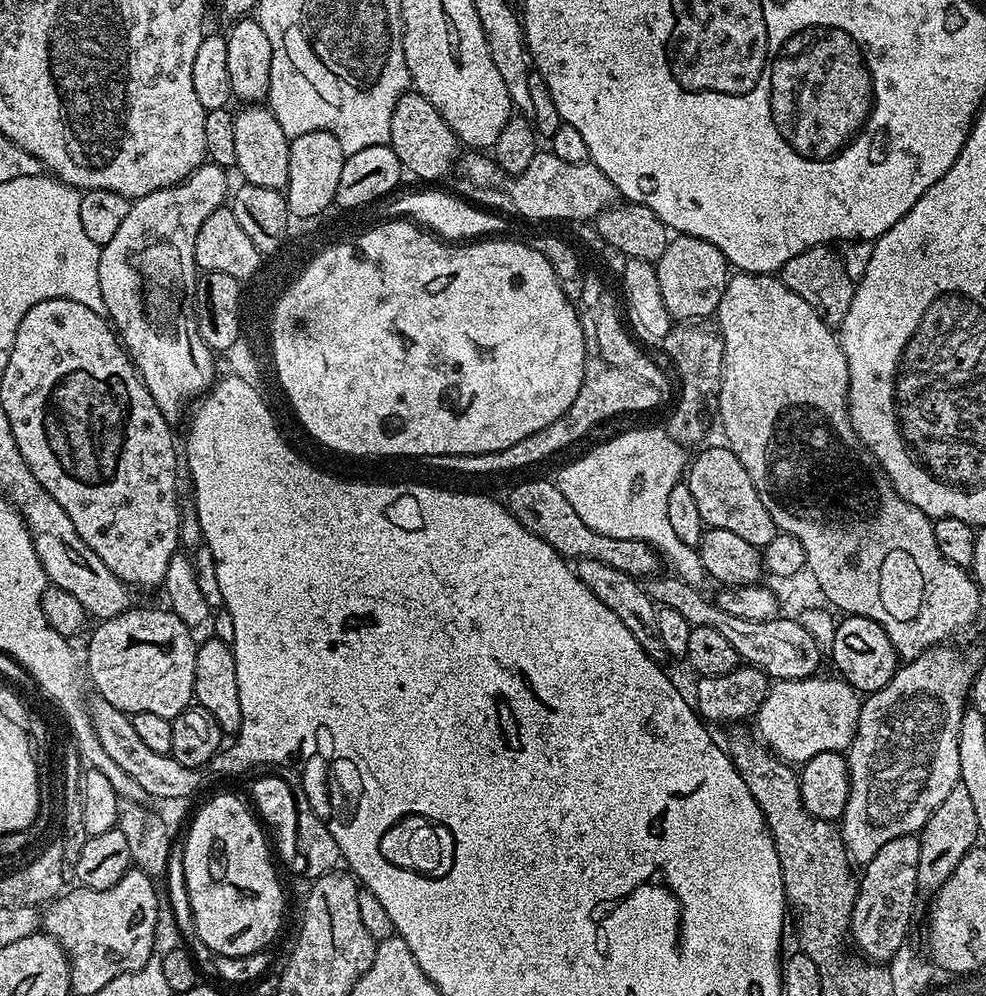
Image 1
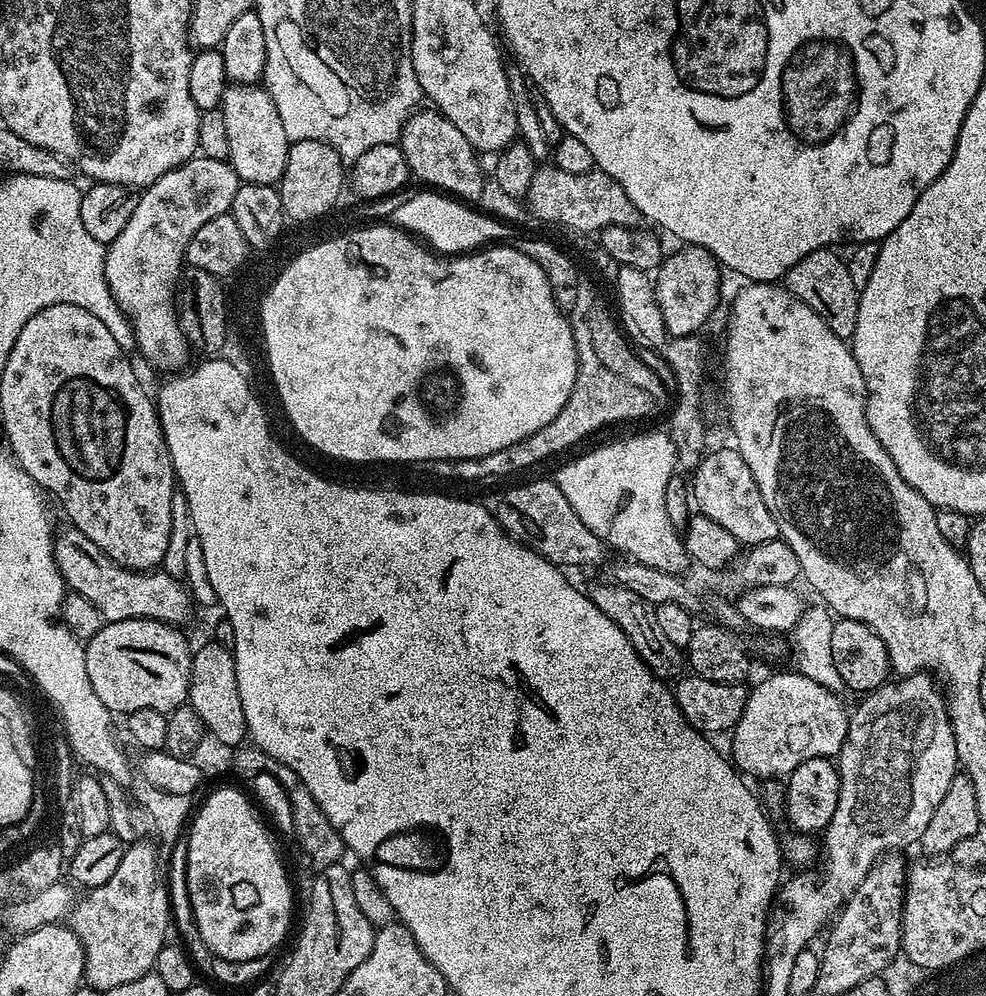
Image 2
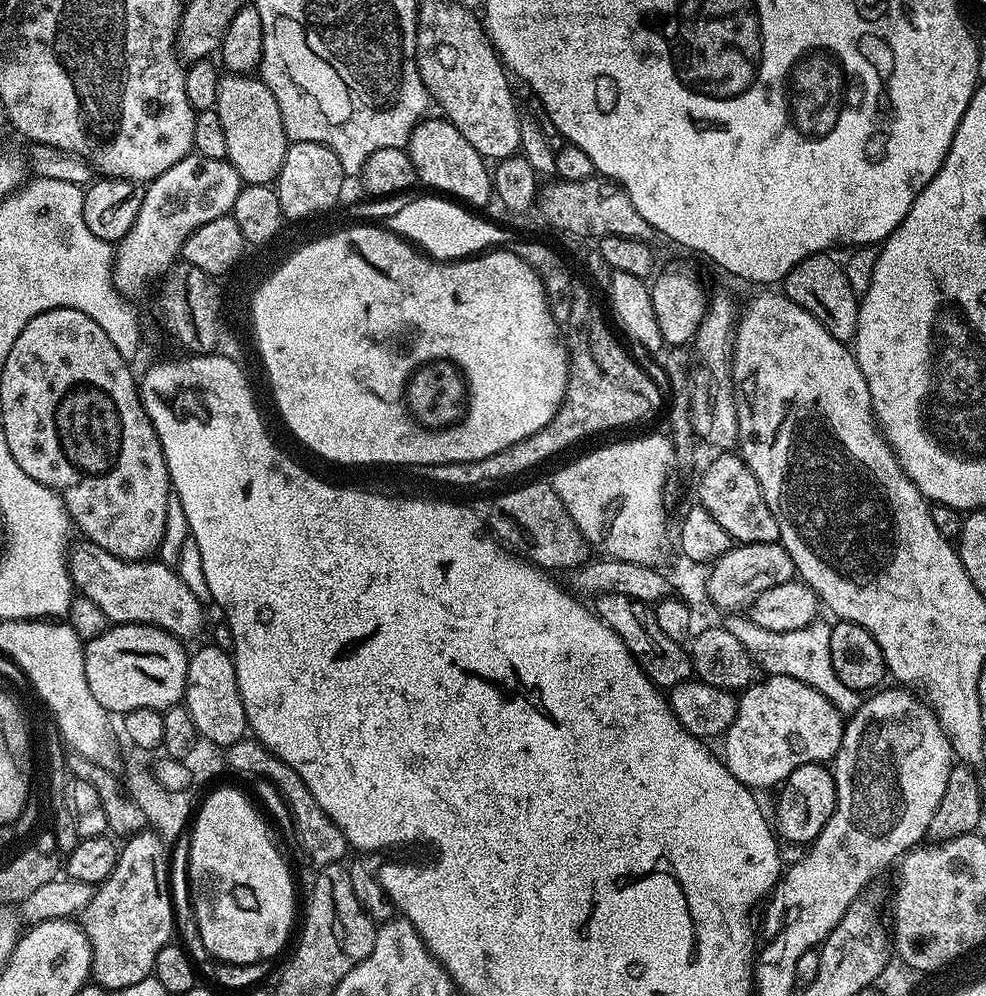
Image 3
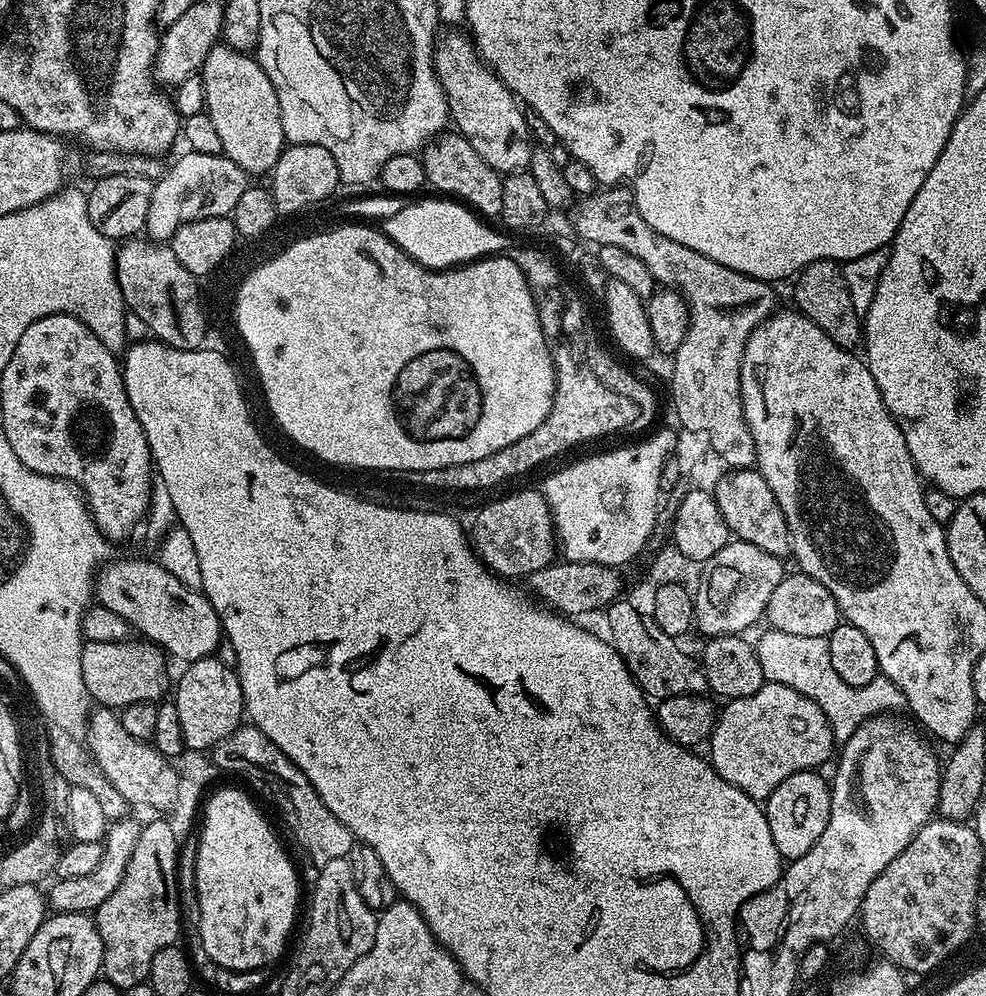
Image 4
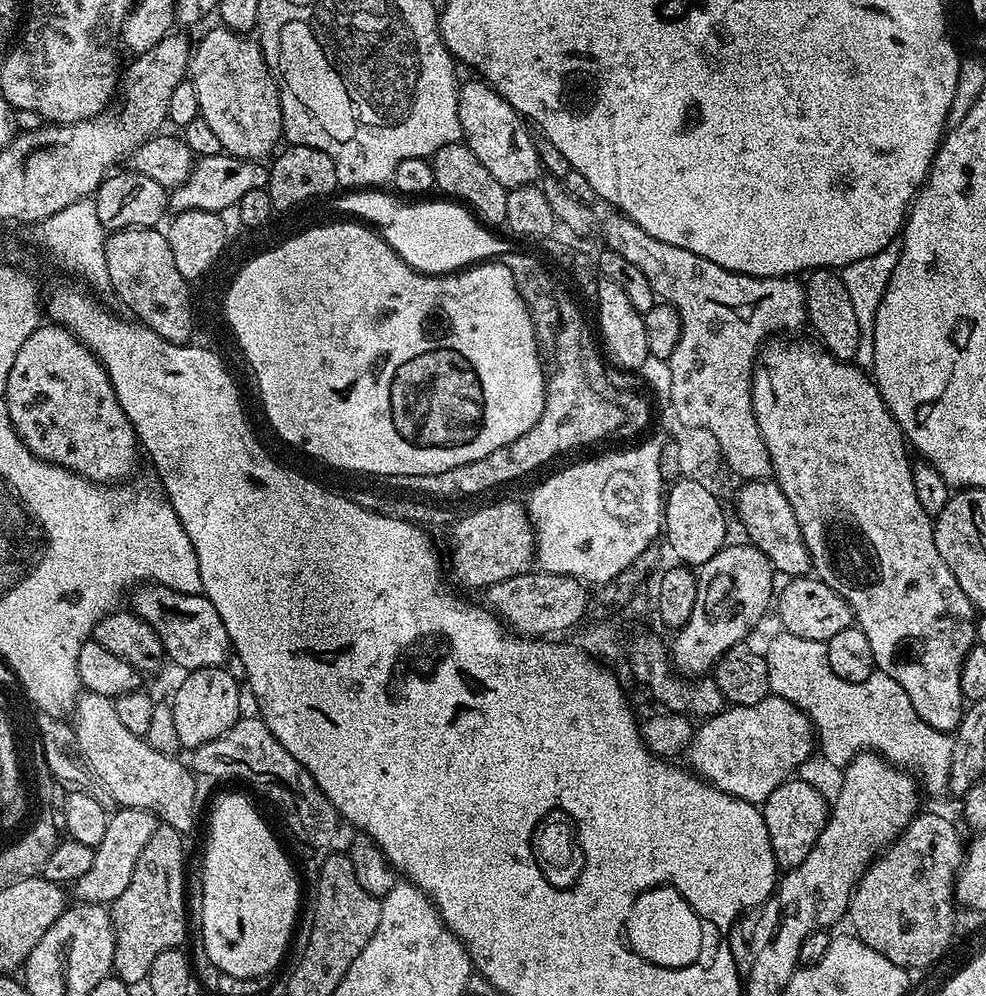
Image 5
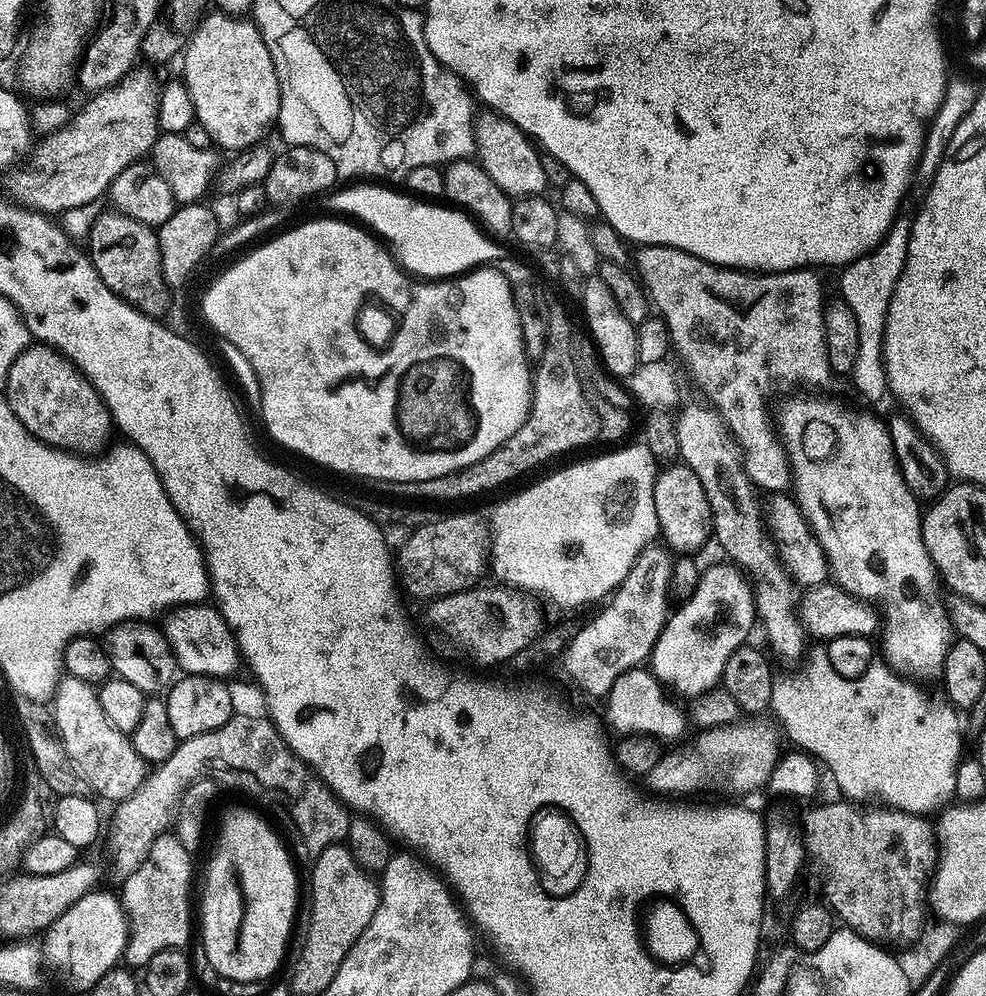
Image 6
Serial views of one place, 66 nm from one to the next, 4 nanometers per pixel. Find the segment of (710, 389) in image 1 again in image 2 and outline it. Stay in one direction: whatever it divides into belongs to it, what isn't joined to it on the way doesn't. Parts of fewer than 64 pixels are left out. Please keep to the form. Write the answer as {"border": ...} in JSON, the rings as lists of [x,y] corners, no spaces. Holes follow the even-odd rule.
{"border":[[[699,335],[671,337],[662,350],[678,388],[678,408],[666,424],[666,435],[671,438],[671,444],[675,447],[675,473],[680,476],[695,473],[705,451],[706,428],[702,418],[702,388],[706,376],[706,346],[700,339]]]}

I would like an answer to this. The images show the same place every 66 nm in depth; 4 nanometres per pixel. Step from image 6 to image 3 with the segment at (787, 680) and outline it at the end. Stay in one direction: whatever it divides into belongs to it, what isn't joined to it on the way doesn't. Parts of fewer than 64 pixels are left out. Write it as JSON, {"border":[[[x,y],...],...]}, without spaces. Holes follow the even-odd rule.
{"border":[[[732,614],[723,621],[722,627],[730,630],[730,634],[734,634],[734,638],[738,638],[742,646],[746,646],[750,658],[756,663],[761,673],[768,676],[785,675],[786,678],[794,678],[808,687],[813,687],[824,695],[841,714],[851,714],[860,707],[861,693],[850,690],[850,686],[846,686],[846,682],[838,678],[834,670],[834,662],[830,662],[831,623],[815,622],[802,629],[778,633],[756,625],[747,615]]]}

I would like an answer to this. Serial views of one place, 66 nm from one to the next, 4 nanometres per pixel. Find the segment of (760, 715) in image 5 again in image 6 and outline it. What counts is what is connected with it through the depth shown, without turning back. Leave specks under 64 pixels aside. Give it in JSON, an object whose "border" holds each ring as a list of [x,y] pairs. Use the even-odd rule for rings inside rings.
{"border":[[[764,716],[741,717],[722,727],[703,729],[694,742],[682,749],[665,751],[646,774],[656,794],[690,794],[696,790],[716,790],[748,794],[763,789],[771,778],[780,750],[770,744],[770,724]]]}

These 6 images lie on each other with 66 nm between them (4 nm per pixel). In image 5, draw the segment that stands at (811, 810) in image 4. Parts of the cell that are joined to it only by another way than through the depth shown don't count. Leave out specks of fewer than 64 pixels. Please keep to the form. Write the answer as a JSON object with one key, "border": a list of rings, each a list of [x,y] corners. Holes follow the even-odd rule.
{"border":[[[789,778],[777,786],[762,803],[766,830],[770,834],[770,846],[781,869],[787,870],[806,862],[806,854],[816,845],[830,815],[830,804],[808,780]]]}

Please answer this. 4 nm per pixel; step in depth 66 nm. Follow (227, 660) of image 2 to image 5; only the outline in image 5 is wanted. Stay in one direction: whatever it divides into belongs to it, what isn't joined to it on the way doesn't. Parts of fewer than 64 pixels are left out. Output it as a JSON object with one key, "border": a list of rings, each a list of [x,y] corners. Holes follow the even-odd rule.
{"border":[[[224,666],[218,668],[193,668],[187,673],[188,676],[176,688],[176,693],[170,696],[170,703],[174,710],[174,726],[178,730],[178,742],[181,749],[195,750],[206,742],[226,734],[234,726],[234,722],[240,719],[242,709],[240,709],[240,690],[242,684],[230,678]]]}

